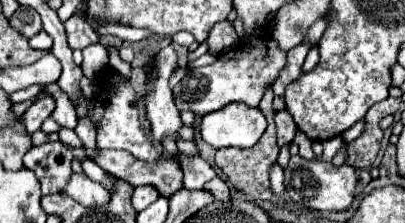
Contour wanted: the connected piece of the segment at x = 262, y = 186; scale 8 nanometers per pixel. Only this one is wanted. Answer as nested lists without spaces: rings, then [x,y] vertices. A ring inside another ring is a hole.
[[[269,87],[265,97],[261,99],[261,113],[267,117],[267,131],[263,133],[263,137],[257,141],[257,145],[249,147],[249,149],[219,149],[215,153],[215,165],[227,175],[229,183],[237,189],[237,191],[243,191],[247,195],[251,195],[255,201],[265,201],[265,199],[271,199],[273,197],[273,191],[271,191],[271,185],[269,185],[269,171],[271,171],[271,165],[277,161],[277,155],[279,155],[279,147],[275,143],[275,123],[273,123],[273,89]]]

